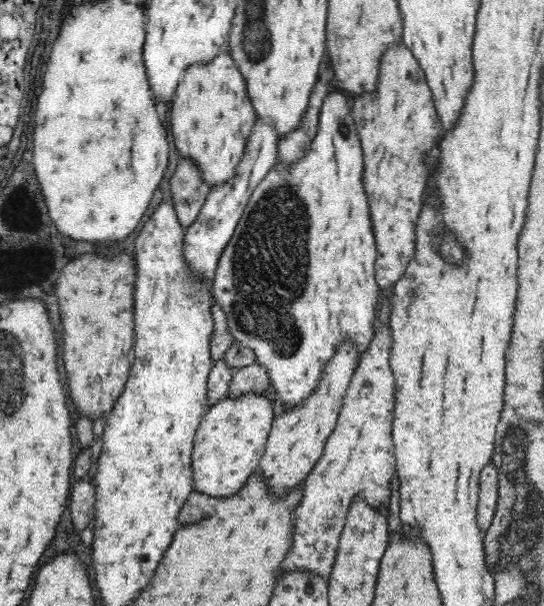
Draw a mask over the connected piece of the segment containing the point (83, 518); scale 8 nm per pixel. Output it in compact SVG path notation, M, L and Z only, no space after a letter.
M87 475L84 479L78 479L72 487L72 492L69 495L70 517L72 517L72 525L76 531L84 531L90 521L94 519L95 514L95 482L87 480Z

